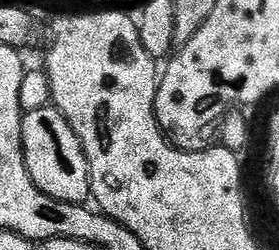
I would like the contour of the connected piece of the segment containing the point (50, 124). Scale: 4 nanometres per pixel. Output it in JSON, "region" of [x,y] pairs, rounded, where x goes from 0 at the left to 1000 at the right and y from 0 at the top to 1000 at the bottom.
{"region":[[[179,424],[86,452],[75,468],[75,580],[97,696],[154,776],[258,816],[305,816],[323,796],[319,668],[290,556],[254,520],[211,436]]]}

